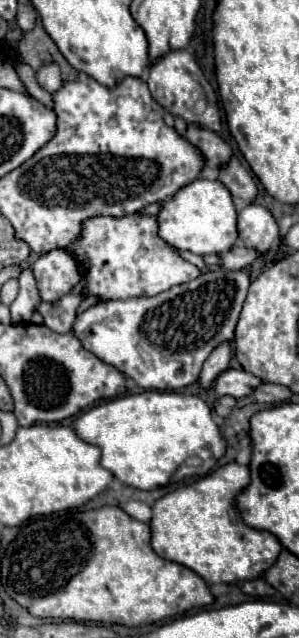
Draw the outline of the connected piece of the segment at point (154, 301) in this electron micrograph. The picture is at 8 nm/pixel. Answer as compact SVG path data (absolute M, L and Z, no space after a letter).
M213 269L155 297L97 303L77 315L73 333L87 351L117 367L141 387L175 391L195 383L209 353L221 341L233 339L247 289L249 275L245 271Z

